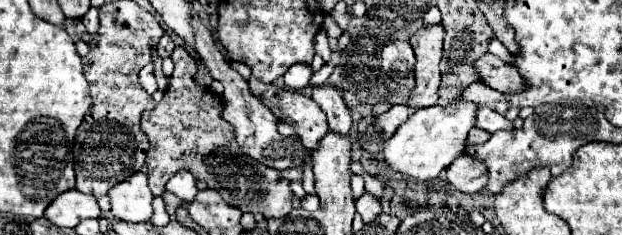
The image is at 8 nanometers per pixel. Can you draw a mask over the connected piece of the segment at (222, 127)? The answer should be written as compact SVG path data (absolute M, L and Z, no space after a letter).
M176 47L172 53L172 61L176 65L170 85L162 97L162 101L152 109L142 113L142 131L148 135L150 149L146 157L148 167L148 183L154 195L162 195L166 191L166 183L172 175L178 173L178 169L188 169L198 181L206 181L206 185L214 191L218 191L226 203L232 207L238 207L240 211L248 213L262 213L266 219L280 219L286 217L292 211L292 191L290 181L282 177L280 171L262 167L260 163L254 163L248 155L242 155L240 147L234 143L234 135L230 135L230 125L222 119L222 101L218 95L208 93L206 87L194 83L192 75L196 73L196 59L182 47Z

